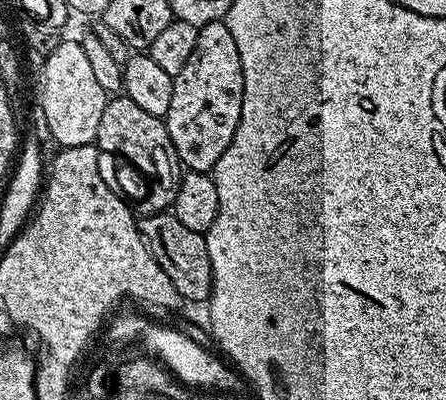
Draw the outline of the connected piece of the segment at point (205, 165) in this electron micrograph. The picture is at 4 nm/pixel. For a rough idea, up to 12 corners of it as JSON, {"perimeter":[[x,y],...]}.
{"perimeter":[[224,21],[198,29],[163,121],[186,171],[212,172],[242,108]]}

